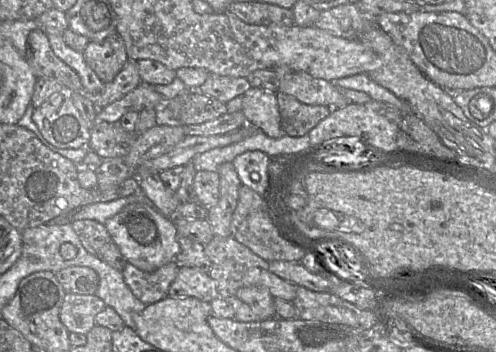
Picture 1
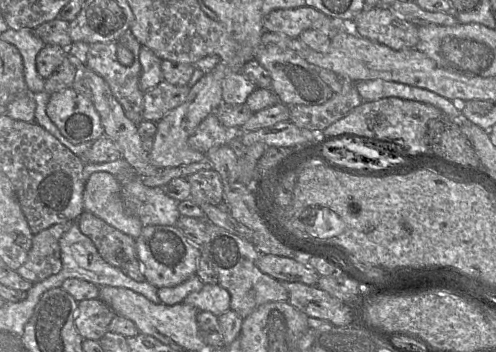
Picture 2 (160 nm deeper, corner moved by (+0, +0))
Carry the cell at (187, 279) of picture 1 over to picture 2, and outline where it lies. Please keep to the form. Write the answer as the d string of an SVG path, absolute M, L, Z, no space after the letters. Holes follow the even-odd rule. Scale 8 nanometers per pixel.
M204 284L200 291L187 295L183 304L191 305L198 311L211 312L218 317L230 310L230 294L219 284Z

